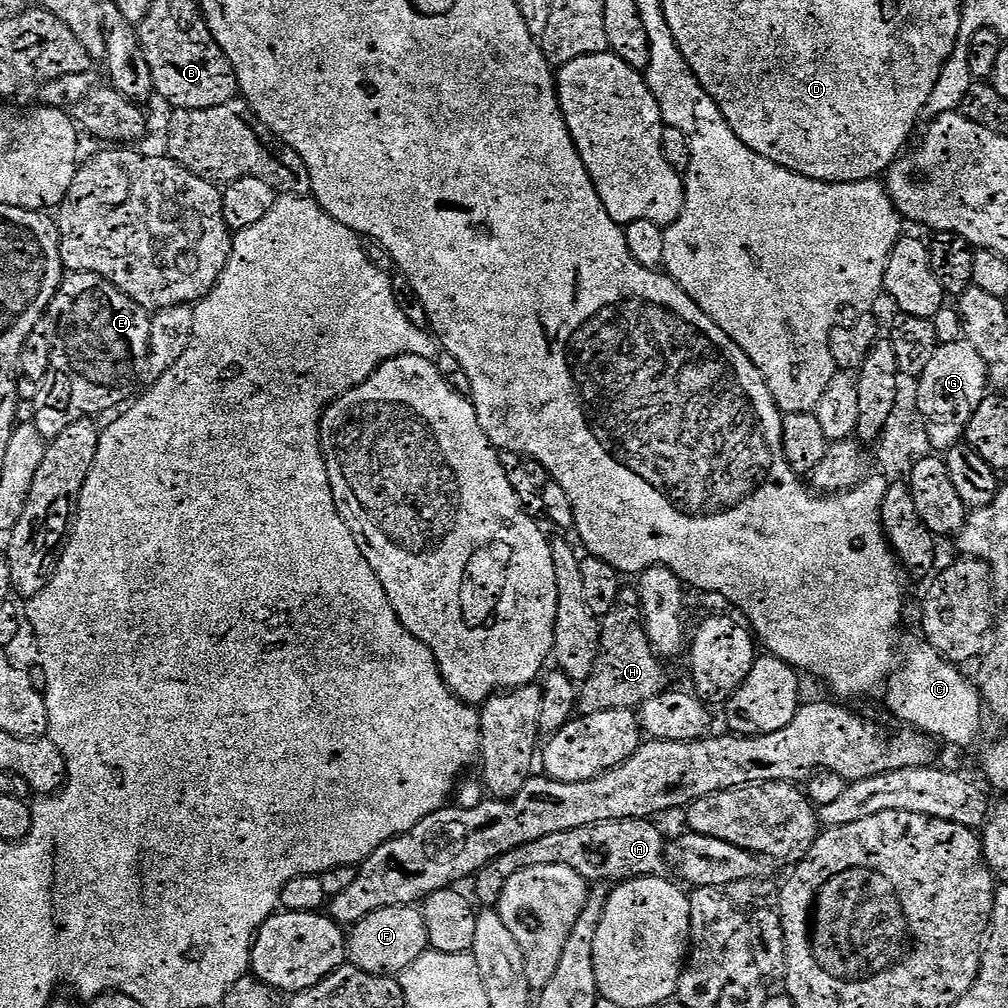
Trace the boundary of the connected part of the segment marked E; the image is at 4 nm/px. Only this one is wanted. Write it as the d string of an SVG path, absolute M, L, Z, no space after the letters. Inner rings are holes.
M72 270L65 273L61 281L61 286L57 292L56 298L52 300L49 308L49 313L56 321L56 334L54 338L54 346L51 348L50 368L47 371L46 378L40 384L39 392L32 401L34 417L32 422L36 425L39 433L42 434L45 440L56 439L62 430L68 428L75 420L85 419L88 413L94 406L98 406L109 400L112 394L118 394L122 390L130 389L145 373L145 364L149 352L150 332L151 332L151 313L149 309L139 301L125 294L112 280L106 278L97 272L83 272L81 270Z

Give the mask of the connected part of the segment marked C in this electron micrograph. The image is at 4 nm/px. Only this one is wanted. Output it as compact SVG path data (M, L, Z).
M923 638L903 641L902 659L898 667L893 671L887 685L888 708L900 720L905 720L905 725L919 730L937 741L945 740L948 744L957 744L960 748L968 748L980 736L980 723L986 717L986 705L981 699L980 689L970 679L960 673L961 665L948 660L938 650L934 650L931 644Z

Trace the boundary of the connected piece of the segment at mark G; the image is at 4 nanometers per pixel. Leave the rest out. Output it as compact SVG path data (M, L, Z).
M957 338L946 343L943 341L929 353L918 379L920 385L914 388L914 395L928 426L931 447L936 450L947 450L961 443L964 429L967 428L974 410L978 410L978 406L990 392L985 360L966 339Z

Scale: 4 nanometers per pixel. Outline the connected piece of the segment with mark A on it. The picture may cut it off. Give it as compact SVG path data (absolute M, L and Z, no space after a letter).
M648 818L601 820L598 824L586 824L581 828L546 834L544 838L503 852L481 868L474 877L476 896L481 900L479 903L484 906L495 905L504 883L516 872L530 866L565 864L578 870L578 874L582 874L589 882L623 882L636 880L640 876L664 876L664 867L669 867L670 860L666 855L666 844L664 848L664 836L652 823Z

